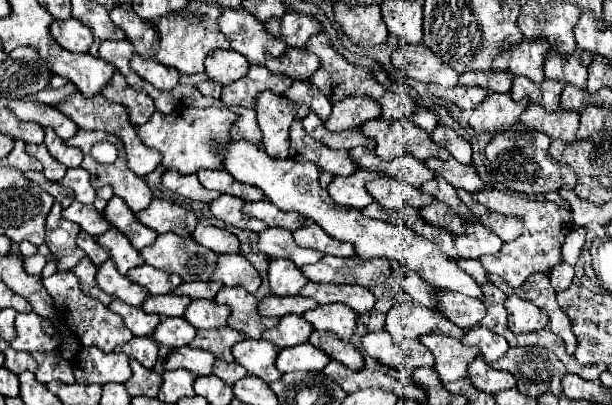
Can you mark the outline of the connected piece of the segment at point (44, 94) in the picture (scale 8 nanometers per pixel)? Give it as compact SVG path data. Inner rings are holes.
M69 84L69 86L63 86L63 88L59 88L59 90L41 90L41 94L26 96L23 100L43 102L43 104L51 104L51 106L53 106L53 104L61 102L61 98L65 98L67 94L73 94L73 90L77 90L75 84Z

